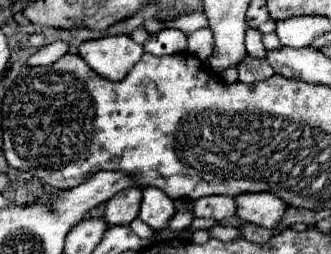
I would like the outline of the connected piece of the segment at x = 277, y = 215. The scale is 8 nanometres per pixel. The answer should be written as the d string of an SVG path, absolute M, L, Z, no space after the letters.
M243 193L235 197L237 217L261 227L275 227L285 211L285 203L273 193Z

